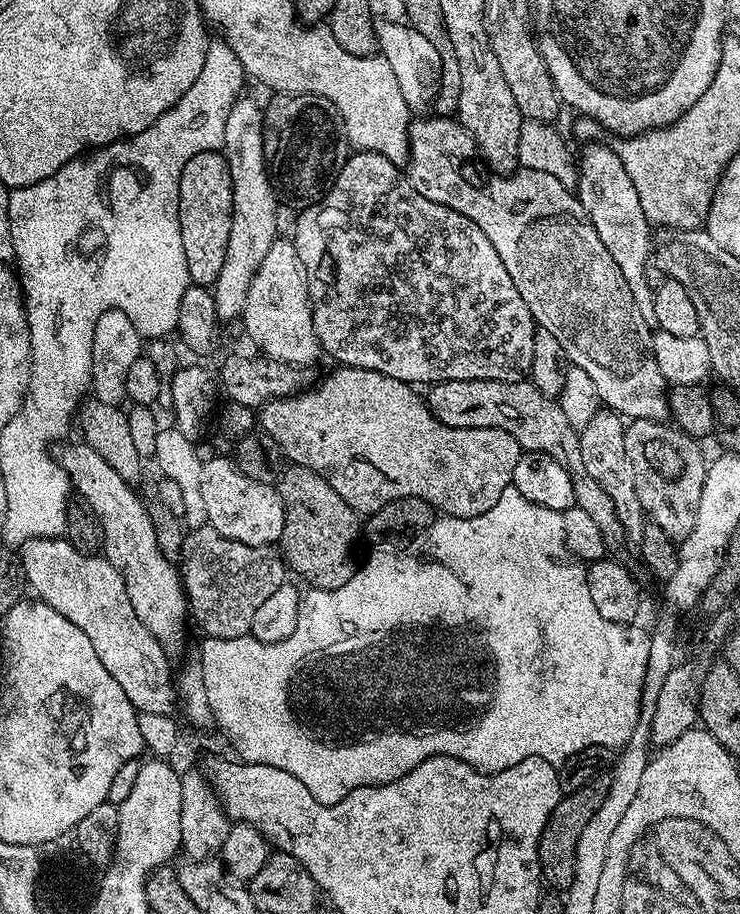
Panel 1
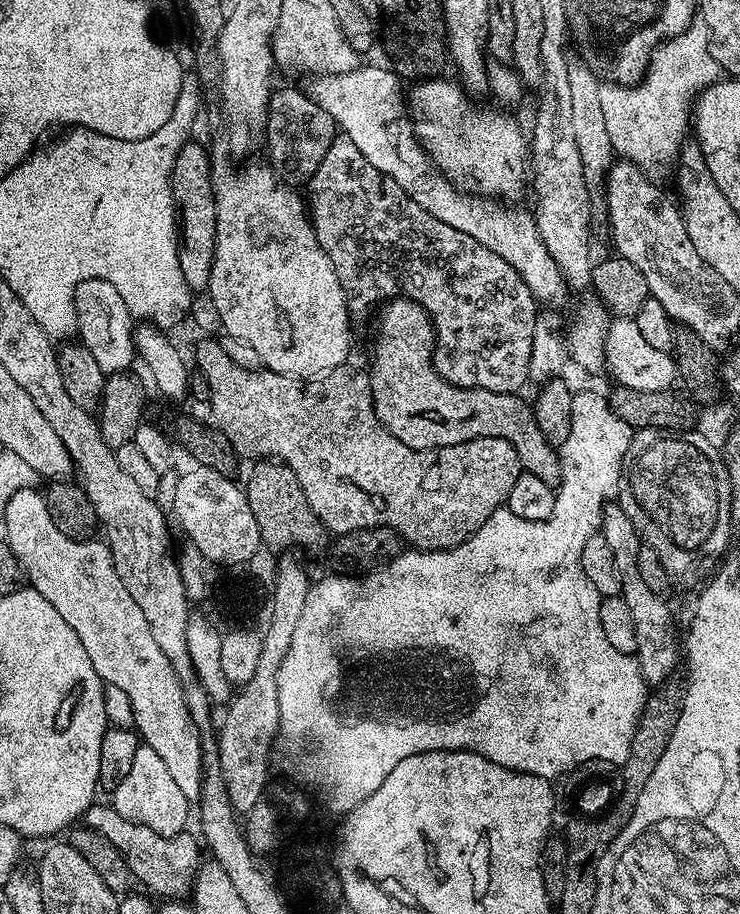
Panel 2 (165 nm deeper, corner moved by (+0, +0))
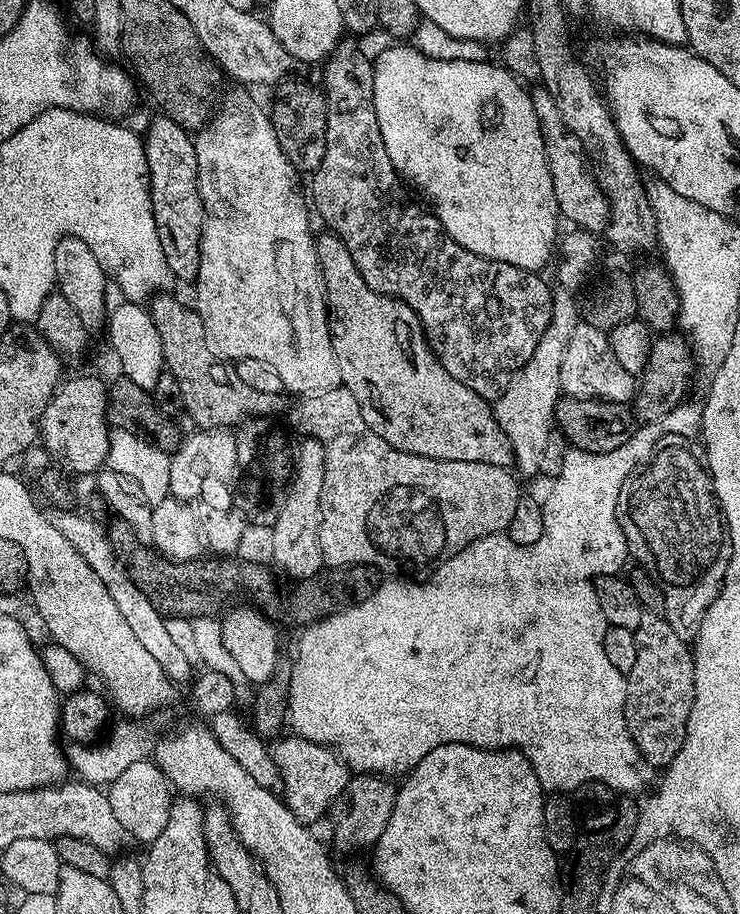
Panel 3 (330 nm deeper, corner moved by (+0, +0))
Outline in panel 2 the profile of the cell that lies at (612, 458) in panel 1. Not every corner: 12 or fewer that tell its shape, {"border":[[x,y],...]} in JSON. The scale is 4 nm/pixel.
{"border":[[619,503],[599,535],[614,553],[619,595],[634,618],[639,679],[663,685],[676,668],[669,601],[638,574],[642,541]]}

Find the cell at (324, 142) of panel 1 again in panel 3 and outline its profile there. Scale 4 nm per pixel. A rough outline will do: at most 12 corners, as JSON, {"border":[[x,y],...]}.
{"border":[[304,80],[275,89],[286,158],[311,174],[326,154],[328,101]]}

